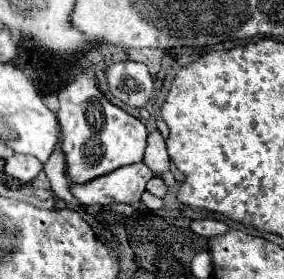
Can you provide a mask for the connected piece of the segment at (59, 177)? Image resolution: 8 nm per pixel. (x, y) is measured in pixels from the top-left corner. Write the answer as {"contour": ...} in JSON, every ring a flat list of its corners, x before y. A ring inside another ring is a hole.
{"contour":[[60,147,54,149,54,153,50,155,50,159,44,163,44,173,52,185,52,191,56,193,56,197,64,199,66,203,80,207,80,203,72,197,70,189,68,189,68,175,66,175,66,161,64,161,64,151]]}

